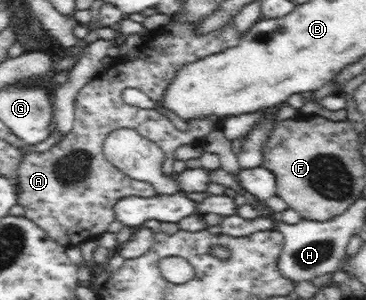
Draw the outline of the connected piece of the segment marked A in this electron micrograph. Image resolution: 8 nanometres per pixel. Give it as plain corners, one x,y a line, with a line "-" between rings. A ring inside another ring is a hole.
170,23
164,29
154,35
154,39
146,41
140,51
142,57
134,63
116,65
108,71
104,71
92,82
87,83
78,90
75,97
75,119
72,129
58,143
47,150
38,152
30,151
25,154
22,165
18,169
16,182
18,183
18,203
24,211
23,217
32,220
49,235
49,238
56,240
62,247
78,246
81,243
98,237
108,231
108,225
117,219
114,205
122,198
131,195
138,198
154,197
157,195
156,188
143,187
142,183
132,183
131,177
121,173
116,166
112,165
104,155
103,143
111,131
120,128
128,128
137,131
142,137
157,143
165,153
164,172
172,174
174,167
174,151
179,145
192,145
192,147
206,147
218,131
226,131
226,119
229,115
210,115
199,119
178,119
173,111
160,109
158,103
165,92
167,85
174,79
176,71
184,67
186,63
198,62
203,57
218,54
228,47
237,46
240,39
244,37
241,32
230,27
220,26
206,34
196,33
198,23
-
128,87
136,87
150,97
150,107
140,108
130,105
124,101
122,91

